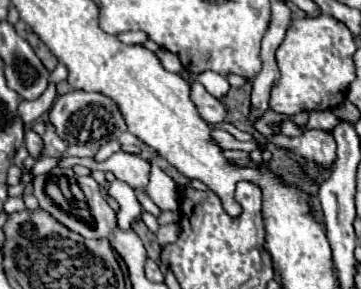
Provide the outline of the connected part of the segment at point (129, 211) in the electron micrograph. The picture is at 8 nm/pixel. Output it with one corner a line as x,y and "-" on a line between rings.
112,181
110,183
110,189
108,189
110,197
116,199
116,203
120,205
120,211
118,211
118,227
120,229
128,229
134,221
134,217
138,213
142,213
142,207
134,195
134,189
124,183
124,181

